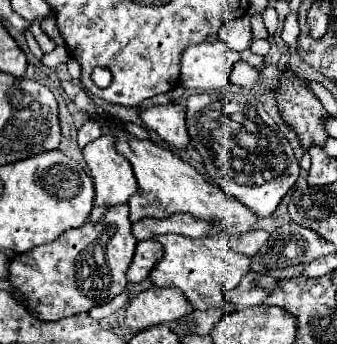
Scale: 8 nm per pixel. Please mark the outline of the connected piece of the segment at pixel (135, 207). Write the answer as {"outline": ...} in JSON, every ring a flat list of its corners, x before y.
{"outline":[[103,124,103,130,111,130,111,134,117,138,117,150,125,154,135,170,139,190,129,198,131,222,137,222,141,218,167,218,177,212,189,212,197,220,205,220,213,226,209,230,209,236,221,232,227,232,229,236,239,236,255,230,257,216,245,204,219,190,219,186,209,184,191,164,183,162,171,150,161,148,151,140,137,140,115,124]]}

